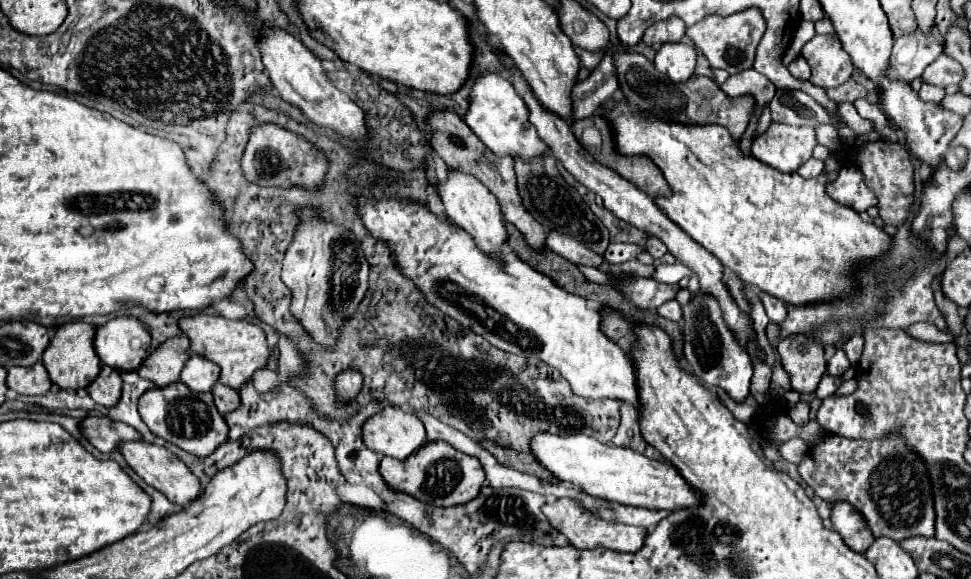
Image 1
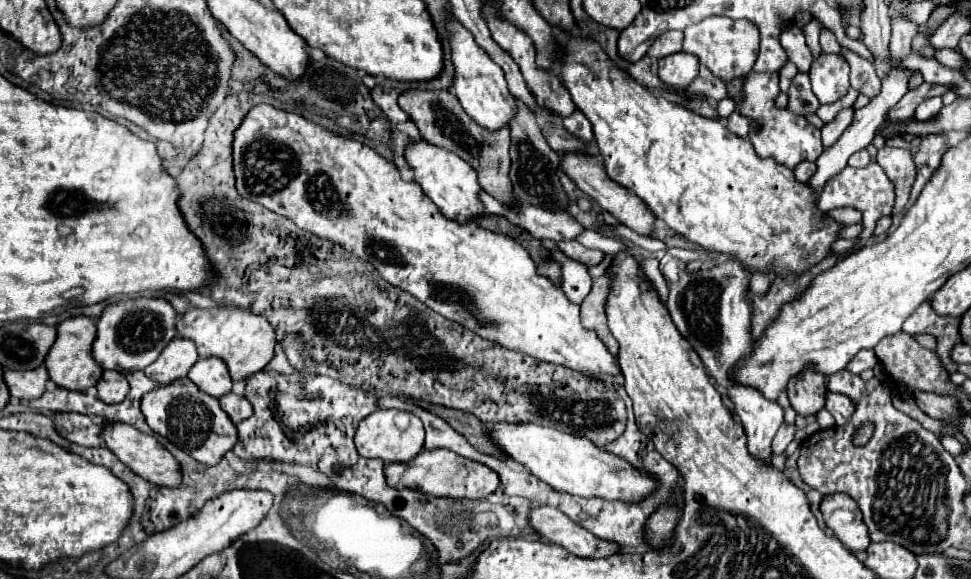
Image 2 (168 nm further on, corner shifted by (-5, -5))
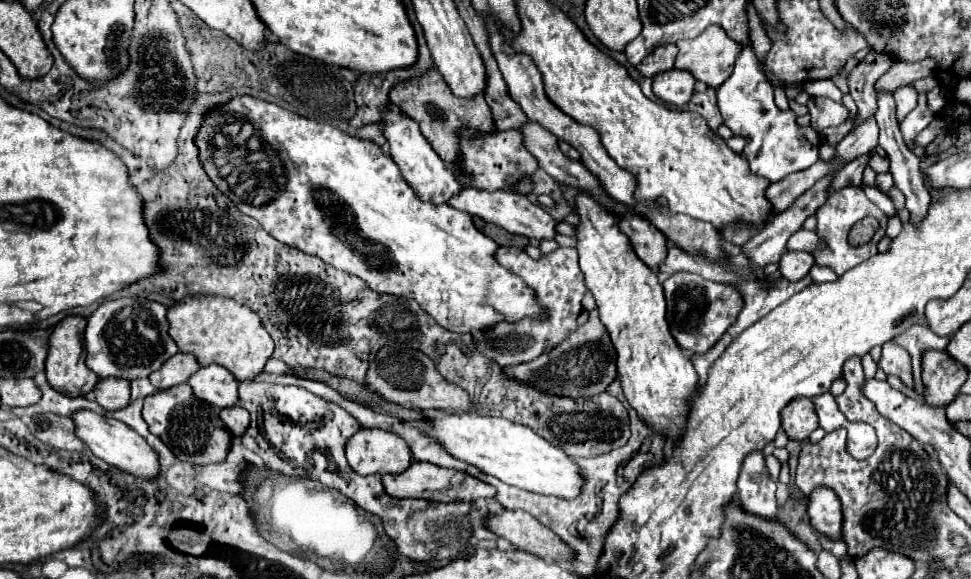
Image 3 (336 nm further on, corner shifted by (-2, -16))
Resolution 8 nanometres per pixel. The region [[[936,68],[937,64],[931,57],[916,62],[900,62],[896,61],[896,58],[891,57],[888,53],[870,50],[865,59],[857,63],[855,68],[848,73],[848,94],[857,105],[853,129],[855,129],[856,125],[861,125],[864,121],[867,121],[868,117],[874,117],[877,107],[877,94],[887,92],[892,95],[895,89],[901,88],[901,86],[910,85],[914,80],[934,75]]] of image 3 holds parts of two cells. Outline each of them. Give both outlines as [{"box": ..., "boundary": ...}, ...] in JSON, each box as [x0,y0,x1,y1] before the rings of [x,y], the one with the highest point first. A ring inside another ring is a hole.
[{"box":[848,50,896,129],"boundary":[[[870,50],[865,59],[857,63],[855,68],[848,73],[848,87],[852,100],[857,105],[854,116],[853,129],[856,125],[863,124],[868,117],[874,117],[877,107],[877,93],[875,81],[881,77],[896,58],[888,53],[879,53]]]},{"box":[875,57,937,95],"boundary":[[[931,57],[916,62],[895,61],[895,64],[875,81],[875,91],[877,94],[887,92],[892,95],[895,89],[901,86],[934,75],[936,68],[937,64]]]}]

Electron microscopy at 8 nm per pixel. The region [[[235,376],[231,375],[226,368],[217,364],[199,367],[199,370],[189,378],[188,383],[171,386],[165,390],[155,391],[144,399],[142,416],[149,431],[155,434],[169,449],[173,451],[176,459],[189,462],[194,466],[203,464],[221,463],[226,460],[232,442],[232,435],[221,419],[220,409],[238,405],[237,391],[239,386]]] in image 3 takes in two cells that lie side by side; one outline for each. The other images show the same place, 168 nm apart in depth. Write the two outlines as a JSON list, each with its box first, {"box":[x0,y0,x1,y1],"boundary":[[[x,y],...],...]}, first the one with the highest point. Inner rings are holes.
[{"box":[188,364,239,409],"boundary":[[[217,364],[199,367],[188,380],[195,396],[217,409],[238,405],[239,382],[231,372]]]},{"box":[142,383,232,467],"boundary":[[[184,383],[171,386],[171,388],[165,390],[155,391],[155,393],[147,396],[144,399],[142,416],[147,423],[147,427],[149,427],[149,431],[160,438],[173,451],[176,459],[189,462],[194,467],[203,464],[221,463],[226,460],[229,454],[232,435],[227,426],[219,419],[219,412],[220,409],[217,409],[217,407],[197,398],[195,393],[192,392],[191,386]]]}]

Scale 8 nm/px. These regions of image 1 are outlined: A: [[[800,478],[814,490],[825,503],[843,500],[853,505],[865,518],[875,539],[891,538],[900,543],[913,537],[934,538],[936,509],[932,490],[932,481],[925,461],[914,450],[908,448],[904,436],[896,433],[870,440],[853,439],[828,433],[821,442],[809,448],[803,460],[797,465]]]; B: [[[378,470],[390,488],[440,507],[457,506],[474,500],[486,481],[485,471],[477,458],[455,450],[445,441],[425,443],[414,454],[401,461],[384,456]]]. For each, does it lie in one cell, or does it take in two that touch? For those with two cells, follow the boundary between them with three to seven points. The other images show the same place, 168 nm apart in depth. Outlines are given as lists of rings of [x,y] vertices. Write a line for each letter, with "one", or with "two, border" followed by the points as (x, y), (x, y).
A: one
B: one

